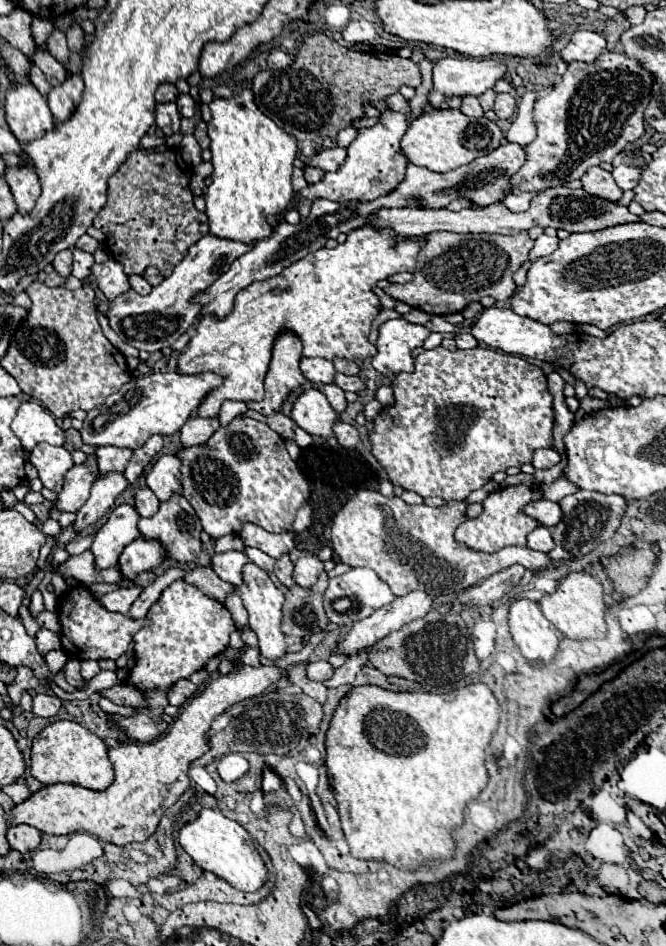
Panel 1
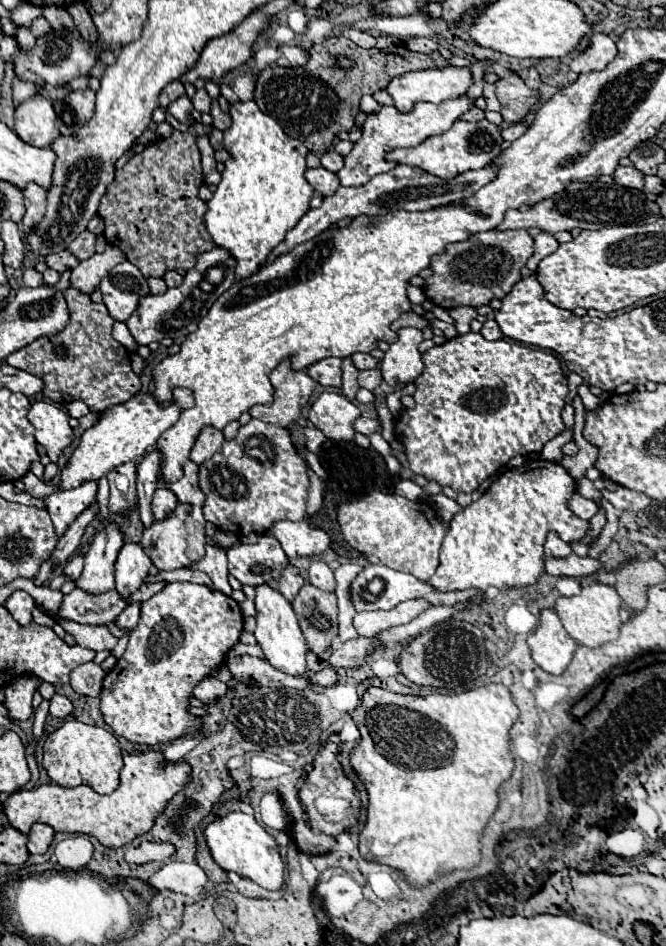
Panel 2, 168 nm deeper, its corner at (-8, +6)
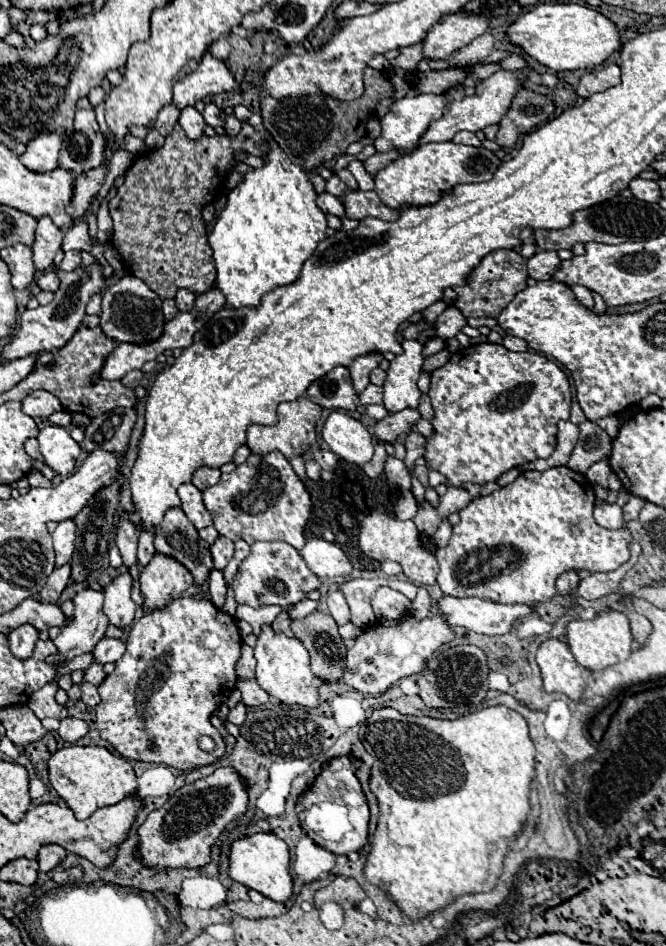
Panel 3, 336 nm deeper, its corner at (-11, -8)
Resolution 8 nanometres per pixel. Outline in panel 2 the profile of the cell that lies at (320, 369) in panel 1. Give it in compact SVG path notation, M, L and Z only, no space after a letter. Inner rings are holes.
M323 358L307 368L307 374L323 386L341 386L341 358Z

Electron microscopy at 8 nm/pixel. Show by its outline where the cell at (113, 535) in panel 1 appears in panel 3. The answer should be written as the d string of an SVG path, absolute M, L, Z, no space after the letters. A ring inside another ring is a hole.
M82 590L74 598L74 618L66 624L58 638L54 638L56 654L48 656L48 662L72 660L84 652L90 652L104 636L108 618L102 612L104 596L96 590Z

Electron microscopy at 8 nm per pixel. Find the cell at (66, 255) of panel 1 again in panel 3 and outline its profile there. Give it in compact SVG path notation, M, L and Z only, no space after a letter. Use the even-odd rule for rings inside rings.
M46 270L44 274L40 274L40 276L38 276L36 284L40 286L40 290L50 290L50 292L56 292L56 288L60 286L60 280L58 280L58 276L56 276L52 270Z

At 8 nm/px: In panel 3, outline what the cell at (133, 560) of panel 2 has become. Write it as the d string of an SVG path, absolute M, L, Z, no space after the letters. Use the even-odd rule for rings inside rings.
M120 574L110 586L104 590L104 614L108 616L112 626L126 628L132 624L136 614L136 604L130 598L132 578L130 574Z

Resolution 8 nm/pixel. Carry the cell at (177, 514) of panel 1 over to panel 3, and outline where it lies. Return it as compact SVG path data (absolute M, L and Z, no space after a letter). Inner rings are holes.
M154 554L150 564L140 572L140 592L146 610L162 610L180 598L192 586L192 574L176 560Z

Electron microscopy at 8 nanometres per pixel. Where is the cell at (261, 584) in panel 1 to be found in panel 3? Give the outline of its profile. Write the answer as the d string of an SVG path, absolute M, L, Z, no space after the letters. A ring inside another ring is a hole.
M264 626L254 648L254 656L258 660L256 682L270 694L270 698L280 700L282 704L300 704L304 708L318 706L318 688L322 682L312 674L308 650L302 646L300 640L286 634L276 634L270 626Z

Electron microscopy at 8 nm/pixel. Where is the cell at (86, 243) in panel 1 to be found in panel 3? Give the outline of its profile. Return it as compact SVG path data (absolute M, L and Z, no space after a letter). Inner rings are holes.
M66 252L60 268L62 268L62 270L74 270L74 268L80 266L80 262L82 262L82 260L80 260L80 252Z

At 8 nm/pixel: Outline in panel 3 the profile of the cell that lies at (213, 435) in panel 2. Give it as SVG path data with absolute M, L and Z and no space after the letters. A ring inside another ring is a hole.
M200 468L200 470L196 470L196 474L192 478L192 484L198 490L206 490L208 486L214 486L218 480L220 480L220 470L216 470L216 468Z

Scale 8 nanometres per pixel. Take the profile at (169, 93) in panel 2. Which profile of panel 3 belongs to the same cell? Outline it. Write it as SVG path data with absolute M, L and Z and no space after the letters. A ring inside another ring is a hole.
M166 104L166 106L160 110L160 114L158 114L156 122L154 122L156 130L158 130L162 136L168 136L168 134L172 132L178 116L180 116L180 110L178 110L174 104Z

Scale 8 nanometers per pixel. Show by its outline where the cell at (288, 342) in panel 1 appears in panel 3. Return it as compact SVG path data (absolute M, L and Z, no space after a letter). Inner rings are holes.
M298 398L294 402L284 402L278 406L278 424L274 426L250 426L246 430L246 446L252 454L270 454L274 450L282 452L288 460L302 456L306 450L310 450L316 444L316 422L322 414L322 408L312 404L308 398Z

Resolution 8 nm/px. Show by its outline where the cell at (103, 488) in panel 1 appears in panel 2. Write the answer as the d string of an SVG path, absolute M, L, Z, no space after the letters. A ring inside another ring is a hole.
M93 502L83 514L77 516L77 520L75 520L75 522L67 528L67 532L59 538L59 544L57 544L57 548L53 550L53 554L51 554L51 560L53 560L55 568L61 566L67 558L71 558L71 556L77 552L77 546L79 546L79 542L81 542L81 536L83 536L85 528L91 524L91 520L93 520L97 514L99 514L99 502Z

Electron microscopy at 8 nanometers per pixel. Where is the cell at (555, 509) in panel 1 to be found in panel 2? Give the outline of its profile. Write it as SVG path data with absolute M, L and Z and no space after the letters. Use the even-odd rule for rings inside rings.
M573 494L573 496L567 500L567 508L569 508L575 516L579 516L579 518L583 518L583 520L589 520L589 518L593 518L593 514L597 514L595 502L591 502L591 500L587 500L587 498L581 498L579 494Z

